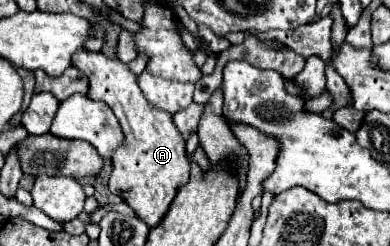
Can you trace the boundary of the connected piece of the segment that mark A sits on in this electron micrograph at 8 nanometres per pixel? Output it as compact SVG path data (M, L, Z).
M106 19L104 21L106 43L102 47L104 55L84 49L80 51L80 55L76 55L76 59L72 59L72 65L78 67L90 79L88 97L108 103L108 107L118 117L122 131L126 135L126 143L112 155L114 169L108 183L110 191L114 195L120 195L136 211L136 215L144 223L148 223L148 227L154 227L168 211L176 195L176 189L182 183L186 183L190 163L186 159L184 139L178 133L176 125L172 123L172 115L168 115L166 111L156 111L152 105L148 105L144 93L140 91L138 77L122 61L116 61L120 31L122 27L118 23L110 23Z

